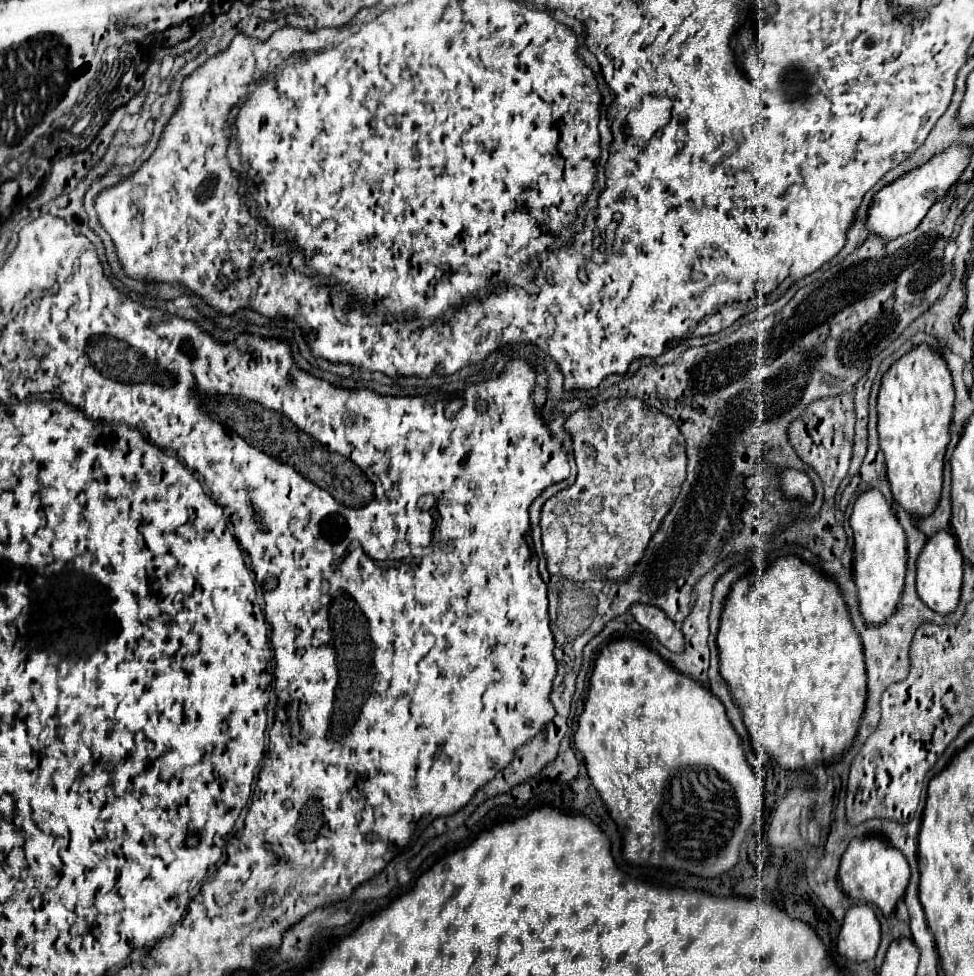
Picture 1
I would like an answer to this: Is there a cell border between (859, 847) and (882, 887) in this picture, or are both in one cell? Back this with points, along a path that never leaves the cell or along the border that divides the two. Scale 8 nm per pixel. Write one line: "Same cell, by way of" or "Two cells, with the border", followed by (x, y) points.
Same cell, by way of (869, 869)

